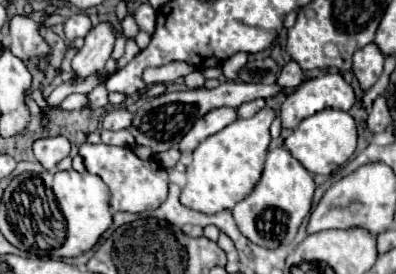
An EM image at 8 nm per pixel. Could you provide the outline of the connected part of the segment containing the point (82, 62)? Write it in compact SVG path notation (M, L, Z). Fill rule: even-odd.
M100 23L100 25L92 27L92 31L86 35L84 47L72 59L74 79L86 79L86 77L102 71L104 63L112 55L114 39L116 39L116 35L114 35L110 23Z

